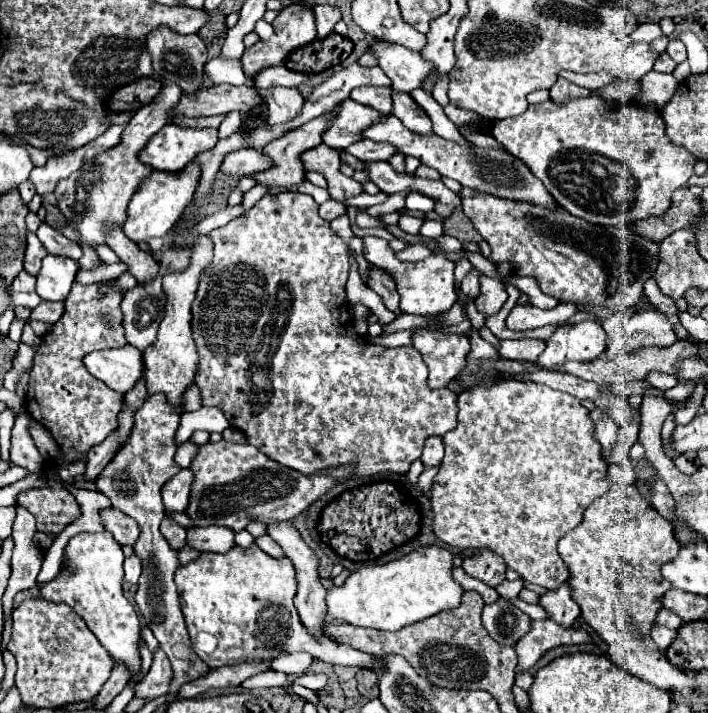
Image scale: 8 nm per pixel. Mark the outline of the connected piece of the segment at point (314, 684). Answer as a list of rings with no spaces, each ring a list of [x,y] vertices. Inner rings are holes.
[[[320,672],[320,674],[304,674],[304,676],[298,676],[294,682],[300,684],[300,686],[318,690],[318,688],[326,688],[326,684],[328,684],[328,676],[322,674],[322,672]]]

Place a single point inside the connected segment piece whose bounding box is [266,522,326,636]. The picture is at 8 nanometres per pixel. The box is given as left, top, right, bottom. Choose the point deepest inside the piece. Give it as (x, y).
(309, 601)

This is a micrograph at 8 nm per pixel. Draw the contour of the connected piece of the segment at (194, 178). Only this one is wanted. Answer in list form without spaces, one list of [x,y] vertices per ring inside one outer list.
[[[198,166],[186,168],[180,176],[172,176],[172,174],[154,170],[152,176],[148,180],[144,180],[144,184],[140,184],[140,188],[136,190],[136,194],[130,200],[128,220],[124,224],[126,236],[136,244],[148,242],[152,238],[164,238],[170,232],[170,228],[176,224],[176,220],[182,216],[186,204],[192,200],[192,194],[198,184],[198,176],[200,176]]]

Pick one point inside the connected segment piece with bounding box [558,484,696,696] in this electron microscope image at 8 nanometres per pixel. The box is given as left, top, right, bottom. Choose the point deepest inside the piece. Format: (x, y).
(614, 557)

